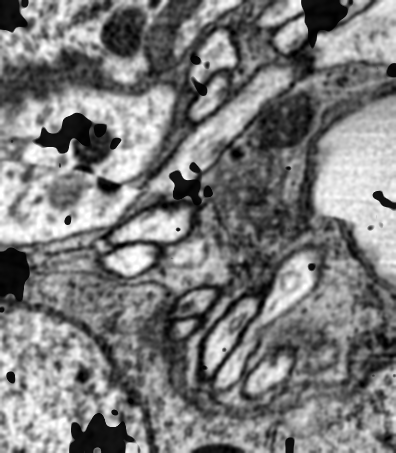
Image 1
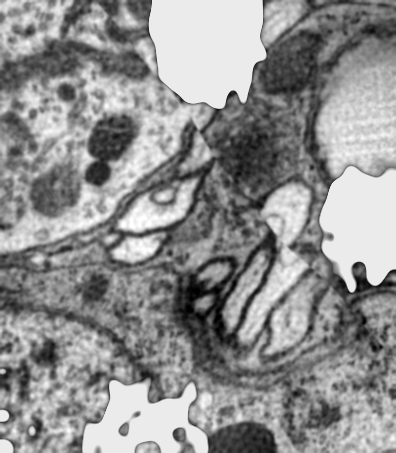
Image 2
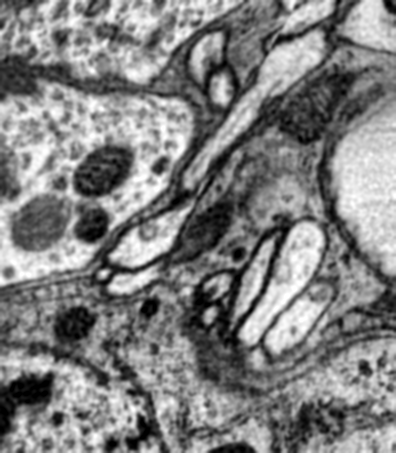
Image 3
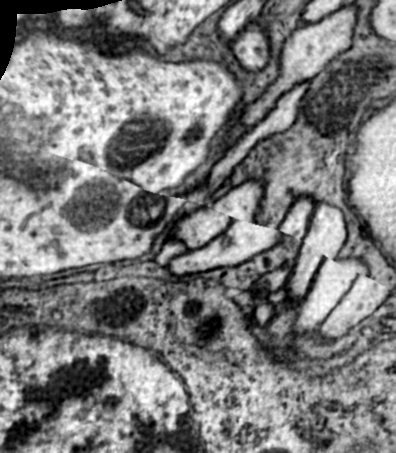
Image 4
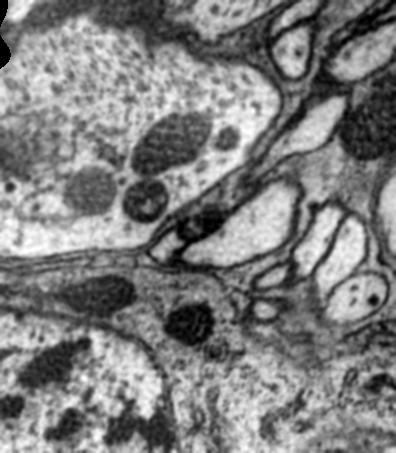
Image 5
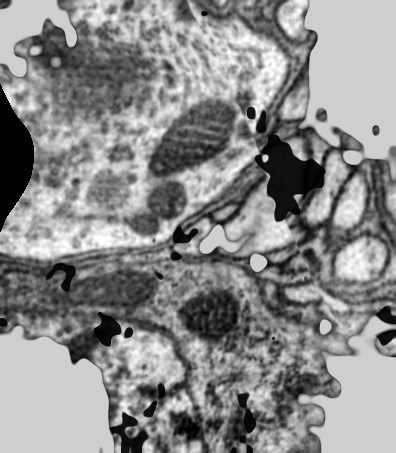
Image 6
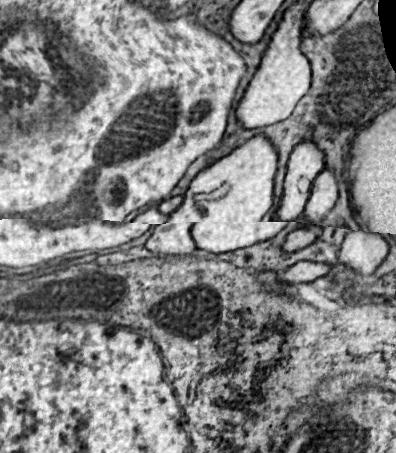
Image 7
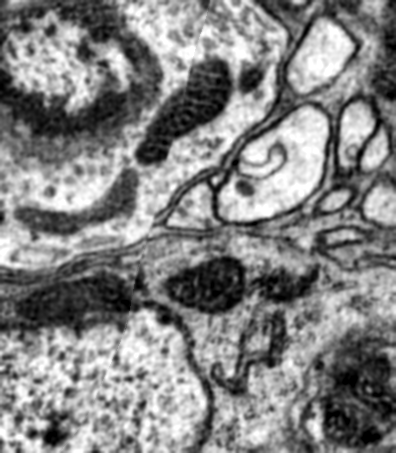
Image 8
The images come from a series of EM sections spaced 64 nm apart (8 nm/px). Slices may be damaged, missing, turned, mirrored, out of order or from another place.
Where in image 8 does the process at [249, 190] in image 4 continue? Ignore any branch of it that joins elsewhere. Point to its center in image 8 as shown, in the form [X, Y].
[305, 133]

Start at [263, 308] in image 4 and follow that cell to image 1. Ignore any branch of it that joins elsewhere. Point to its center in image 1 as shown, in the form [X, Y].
[182, 330]

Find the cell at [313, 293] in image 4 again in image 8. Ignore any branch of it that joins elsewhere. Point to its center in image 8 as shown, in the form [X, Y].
[377, 152]

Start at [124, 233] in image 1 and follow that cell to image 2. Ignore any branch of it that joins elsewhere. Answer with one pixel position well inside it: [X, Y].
[145, 216]

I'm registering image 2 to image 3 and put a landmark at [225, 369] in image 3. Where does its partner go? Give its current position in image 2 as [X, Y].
[235, 348]

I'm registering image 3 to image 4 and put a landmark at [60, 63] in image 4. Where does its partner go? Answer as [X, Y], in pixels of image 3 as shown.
[32, 91]

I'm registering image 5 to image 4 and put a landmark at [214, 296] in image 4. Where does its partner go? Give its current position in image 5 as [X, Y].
[202, 293]

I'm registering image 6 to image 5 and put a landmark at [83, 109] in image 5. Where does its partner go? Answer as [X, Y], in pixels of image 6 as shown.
[100, 103]

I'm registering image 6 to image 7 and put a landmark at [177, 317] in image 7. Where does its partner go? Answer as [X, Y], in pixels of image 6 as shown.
[199, 318]

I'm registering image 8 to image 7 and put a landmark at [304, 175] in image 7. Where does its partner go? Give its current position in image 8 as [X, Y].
[350, 147]

